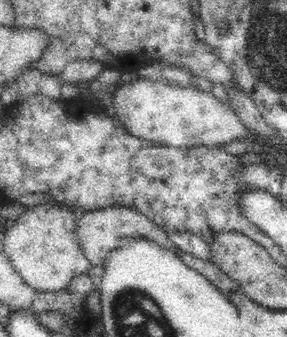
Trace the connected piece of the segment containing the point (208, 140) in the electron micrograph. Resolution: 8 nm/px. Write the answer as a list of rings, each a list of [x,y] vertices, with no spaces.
[[[138,78],[119,85],[112,97],[116,117],[126,126],[129,134],[159,143],[161,146],[221,147],[241,138],[257,140],[257,136],[251,136],[252,132],[245,128],[236,112],[233,112],[234,108],[221,104],[215,96],[211,96],[211,91],[200,91],[192,86],[171,86],[162,80],[153,82]]]

